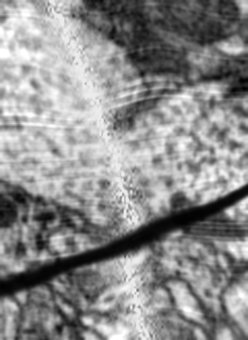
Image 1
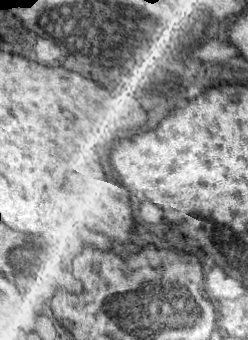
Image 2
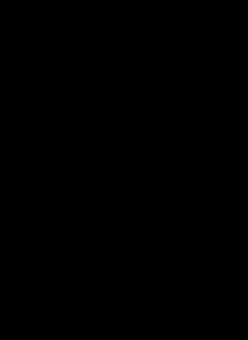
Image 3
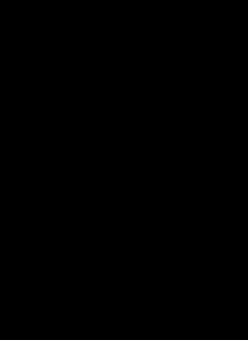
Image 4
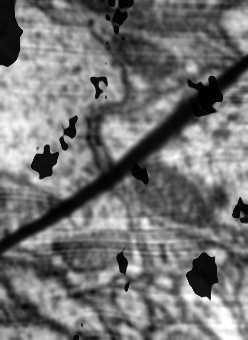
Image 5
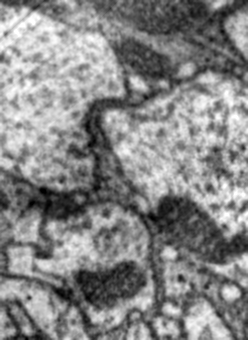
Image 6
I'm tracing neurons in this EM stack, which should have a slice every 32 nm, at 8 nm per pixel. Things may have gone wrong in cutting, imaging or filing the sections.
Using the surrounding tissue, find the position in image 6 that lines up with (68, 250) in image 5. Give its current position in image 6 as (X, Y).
(88, 283)

